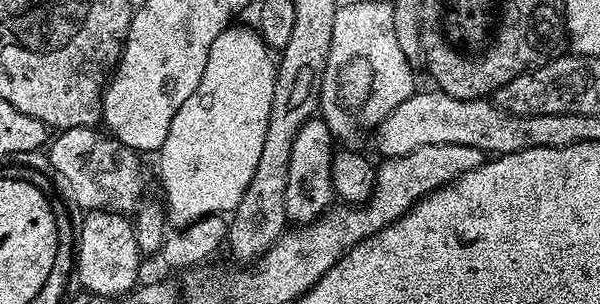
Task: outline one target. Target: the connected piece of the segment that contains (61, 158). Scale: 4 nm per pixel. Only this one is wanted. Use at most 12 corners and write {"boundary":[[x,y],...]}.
{"boundary":[[97,127],[48,144],[65,195],[85,210],[143,203],[143,157]]}

